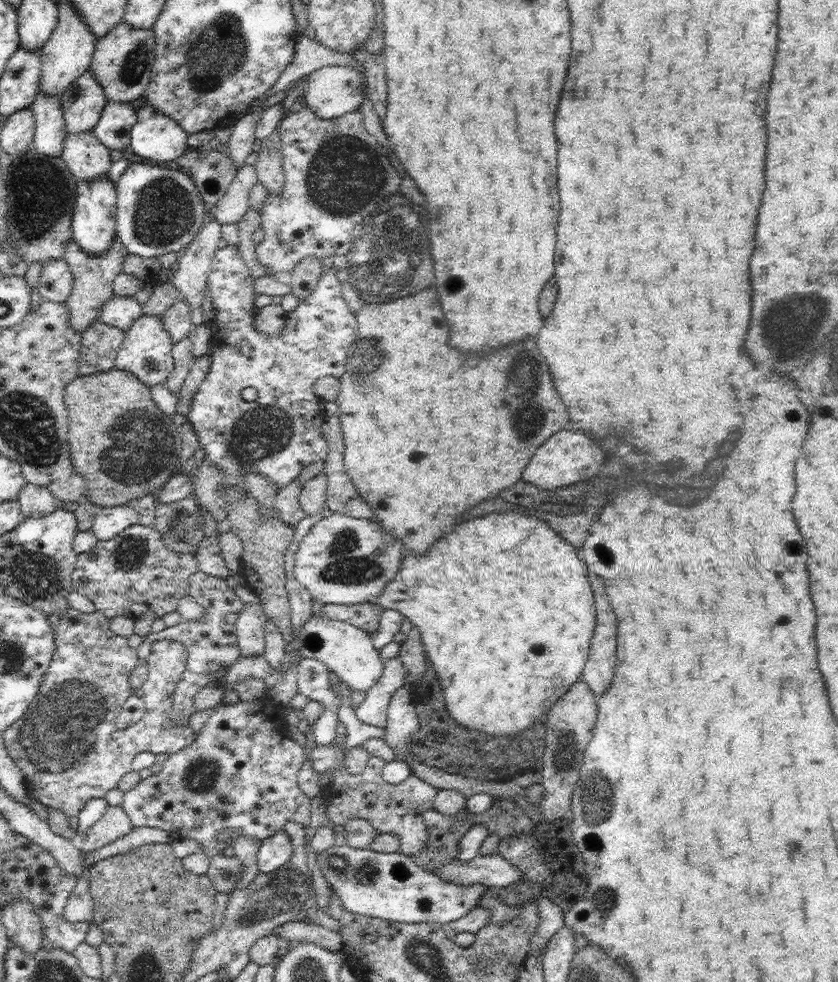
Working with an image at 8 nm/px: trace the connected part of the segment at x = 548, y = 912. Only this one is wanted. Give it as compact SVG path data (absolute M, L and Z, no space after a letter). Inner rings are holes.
M541 894L535 895L538 908L540 908L540 924L530 939L530 950L546 948L547 942L564 927L564 914L560 907L552 900L544 898Z

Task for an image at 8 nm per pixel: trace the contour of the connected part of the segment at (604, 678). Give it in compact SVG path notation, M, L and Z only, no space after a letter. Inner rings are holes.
M588 574L594 596L596 596L596 632L590 642L590 652L585 662L581 680L590 687L590 690L599 697L610 688L612 684L614 667L616 664L616 632L618 632L618 622L616 614L612 612L608 598L602 592L600 582L596 576Z

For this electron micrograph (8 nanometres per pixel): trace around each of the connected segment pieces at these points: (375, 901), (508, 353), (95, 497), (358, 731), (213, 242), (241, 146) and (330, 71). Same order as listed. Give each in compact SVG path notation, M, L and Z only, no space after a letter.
M336 843L317 854L322 875L340 897L344 908L354 914L384 919L394 923L450 924L470 913L479 904L486 886L456 886L432 871L423 870L400 852L380 853L371 849L350 848Z
M436 287L426 288L416 294L388 302L364 303L362 309L355 314L358 325L357 337L348 349L344 374L340 379L340 392L336 401L344 436L343 463L354 488L366 499L366 503L372 508L376 520L380 522L383 530L394 538L399 538L404 547L407 546L417 556L424 556L425 552L428 552L428 549L442 534L452 532L456 528L456 524L460 522L460 516L462 516L462 510L466 512L468 508L476 506L478 502L498 496L498 492L510 488L512 484L521 480L523 470L536 450L552 435L562 428L567 428L570 424L568 409L560 396L556 394L556 388L554 388L550 372L548 372L548 364L546 364L544 356L540 354L534 340L524 340L524 342L512 344L508 348L494 352L492 356L488 354L486 358L468 356L468 360L464 360L458 350L448 346L449 324L442 314L442 309Z
M114 368L110 371L91 372L87 376L80 375L72 383L69 383L64 392L64 403L68 409L68 443L72 456L72 464L75 471L84 477L85 487L87 488L87 497L98 508L123 506L133 502L134 499L142 498L145 494L157 494L166 481L175 474L181 472L181 437L179 426L173 421L173 416L166 415L152 401L151 390L146 387L142 381L126 370Z
M339 680L336 684L332 684L332 691L341 696L342 702L339 714L339 722L342 723L343 734L345 736L346 750L364 745L367 740L378 738L382 735L382 731L377 727L368 725L356 717L354 709L351 707L351 695L353 690L344 682Z
M209 218L202 225L198 234L188 243L187 248L179 253L176 265L173 268L170 281L178 290L179 296L183 296L190 305L192 322L197 327L204 323L203 298L207 290L207 278L211 269L211 260L218 250L221 239L221 224L214 218Z
M259 107L254 112L248 112L243 117L240 117L232 126L233 131L225 150L238 168L244 166L244 160L253 152L252 146L254 146L254 140L256 139L256 125L260 120L261 114L266 109Z
M330 65L314 70L307 76L304 104L320 118L340 118L358 110L365 98L365 84L361 74L351 65Z

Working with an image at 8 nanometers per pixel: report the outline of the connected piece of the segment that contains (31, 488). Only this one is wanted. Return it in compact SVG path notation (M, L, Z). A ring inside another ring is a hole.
M26 482L17 498L22 517L46 517L54 513L61 504L55 496L38 484Z

